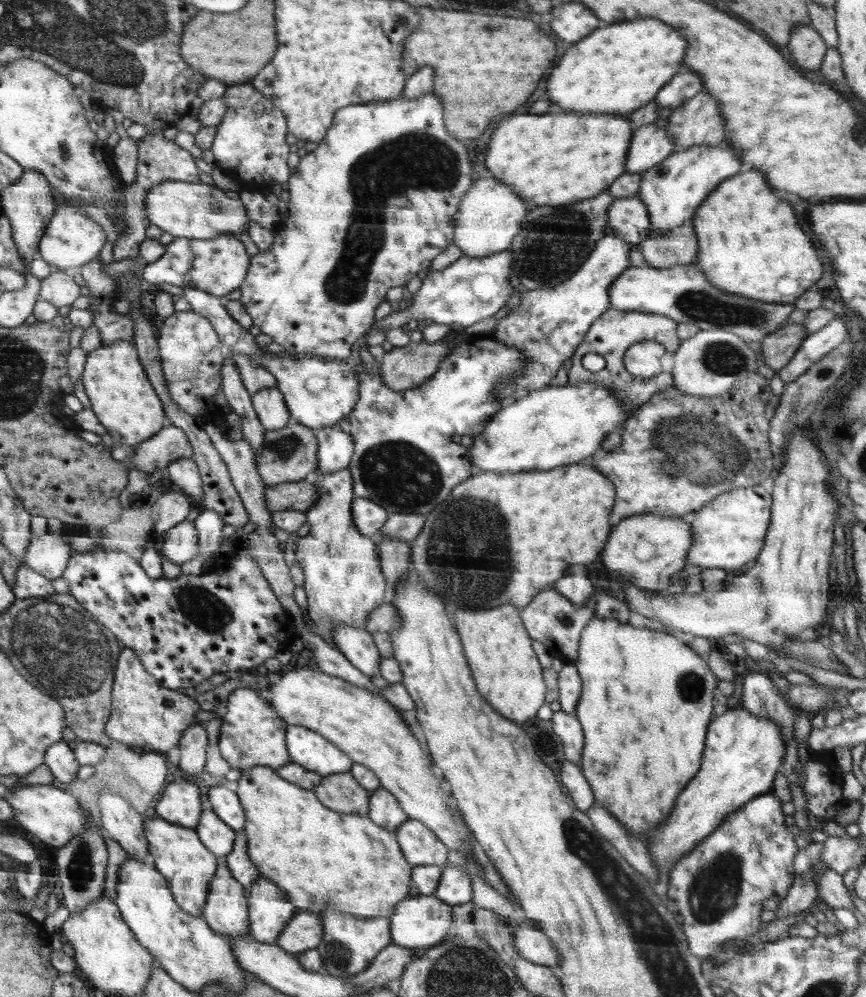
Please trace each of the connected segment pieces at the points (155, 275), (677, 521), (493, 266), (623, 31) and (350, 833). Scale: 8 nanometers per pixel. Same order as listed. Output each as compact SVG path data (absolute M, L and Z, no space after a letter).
M220 235L210 239L188 239L176 237L166 245L165 253L158 260L147 263L142 277L155 287L161 282L174 284L182 289L190 287L216 297L226 297L238 289L247 278L248 252L244 244L234 235Z
M651 512L632 515L611 528L601 553L610 578L618 583L633 584L644 590L666 588L672 582L672 574L683 570L687 552L693 543L693 530L688 517L658 516Z
M508 250L506 252L499 251L491 254L490 256L466 256L462 255L457 261L444 268L442 271L427 271L426 278L422 281L422 286L418 290L418 294L412 298L412 305L407 310L396 310L388 314L386 317L374 321L371 328L383 328L387 331L390 328L401 328L410 320L415 318L418 321L430 318L433 322L438 324L447 324L452 329L465 329L467 326L472 326L480 320L484 320L489 316L494 316L498 310L506 306L506 302L510 299L514 293L508 278L508 270L510 270L510 254Z
M651 16L600 26L585 36L584 40L566 50L560 62L552 68L546 94L551 102L558 104L566 112L628 115L653 100L660 89L682 70L683 56L687 48L687 40L678 28L672 28Z
M255 767L248 772L243 772L243 775L238 780L239 799L243 803L243 809L246 813L246 827L244 831L247 833L247 848L252 864L258 869L261 876L268 876L270 880L276 880L276 884L280 884L280 888L288 890L288 894L292 894L292 904L298 906L298 910L326 910L326 908L338 908L340 912L344 912L356 917L386 917L390 918L395 912L396 905L410 896L411 889L411 874L413 866L408 864L408 861L402 854L399 842L397 841L396 831L389 831L383 826L372 822L370 816L358 816L356 814L338 814L332 812L332 809L324 805L319 797L315 795L314 790L306 789L300 785L292 784L291 781L283 780L279 776L277 770L269 767Z

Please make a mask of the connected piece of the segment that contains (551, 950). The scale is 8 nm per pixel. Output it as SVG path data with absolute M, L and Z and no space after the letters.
M525 923L513 932L513 944L519 955L537 965L556 966L560 957L552 941L540 929Z

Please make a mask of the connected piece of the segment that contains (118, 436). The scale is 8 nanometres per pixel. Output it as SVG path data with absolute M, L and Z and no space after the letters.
M130 338L117 340L112 344L95 349L87 354L83 370L83 385L90 399L92 412L104 426L112 441L119 446L134 446L144 443L162 431L164 422L163 401L143 367L139 354L134 350Z

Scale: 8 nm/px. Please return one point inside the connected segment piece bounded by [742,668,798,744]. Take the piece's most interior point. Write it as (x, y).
(760, 697)

